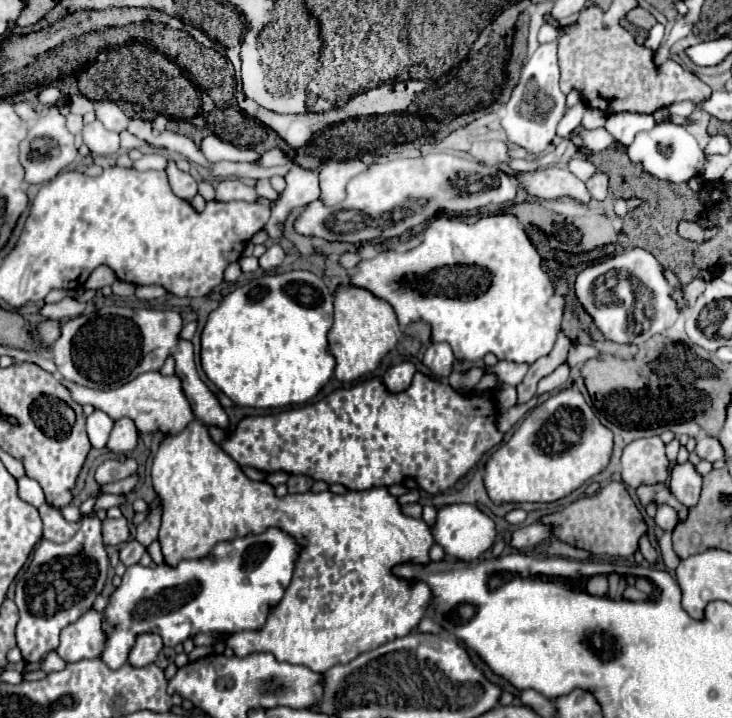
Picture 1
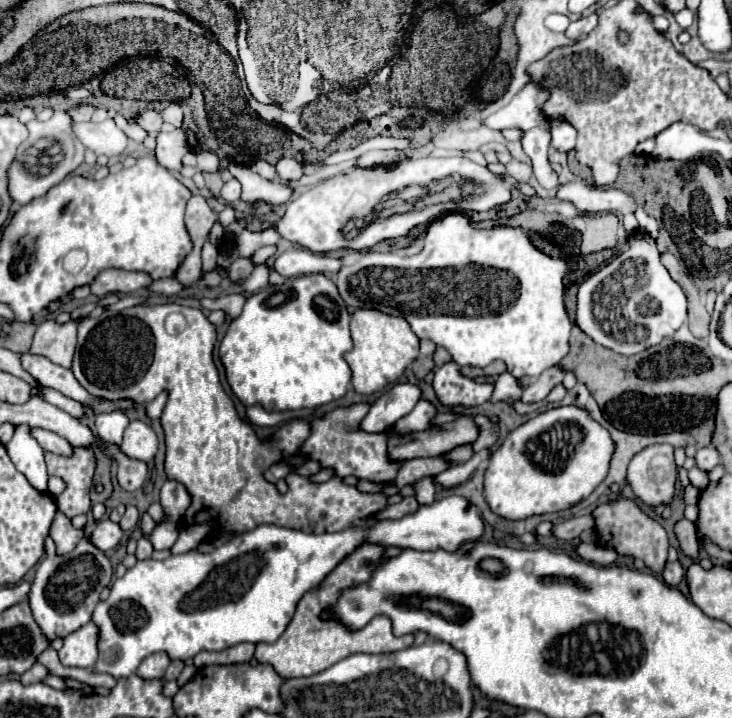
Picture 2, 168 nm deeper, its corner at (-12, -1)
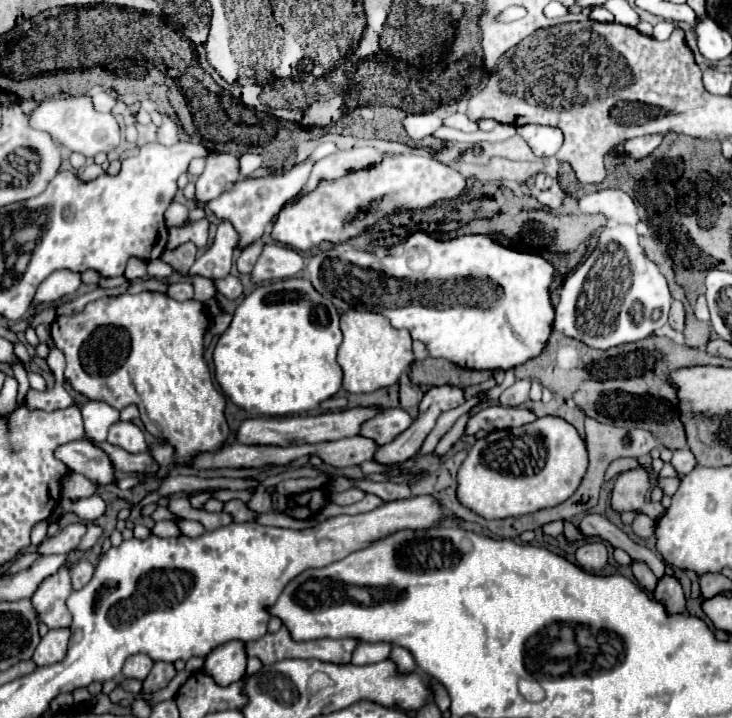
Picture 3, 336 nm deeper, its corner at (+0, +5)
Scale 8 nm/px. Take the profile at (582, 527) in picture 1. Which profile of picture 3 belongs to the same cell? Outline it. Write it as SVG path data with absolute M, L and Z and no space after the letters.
M632 563L632 571L634 571L634 579L636 579L636 583L638 583L644 591L654 593L656 583L658 583L656 575L654 575L644 563Z

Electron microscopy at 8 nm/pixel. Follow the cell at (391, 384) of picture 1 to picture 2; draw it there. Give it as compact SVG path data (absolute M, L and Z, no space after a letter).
M396 383L384 391L370 407L370 413L362 421L362 429L378 433L390 429L400 417L408 415L420 399L420 387L416 383Z

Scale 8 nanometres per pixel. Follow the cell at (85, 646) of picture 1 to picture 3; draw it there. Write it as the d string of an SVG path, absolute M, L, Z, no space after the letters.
M54 629L54 631L48 631L48 633L42 637L40 645L36 647L36 651L34 651L34 655L32 655L32 661L34 661L38 667L58 663L58 661L64 659L64 655L66 655L68 639L70 639L70 629Z

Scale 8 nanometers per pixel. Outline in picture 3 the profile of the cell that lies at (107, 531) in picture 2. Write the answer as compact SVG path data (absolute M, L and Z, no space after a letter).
M74 523L64 527L58 535L54 537L46 537L38 547L36 553L38 555L52 555L52 553L68 553L72 549L76 549L76 545L80 543L80 539L86 533L86 525L82 523Z

